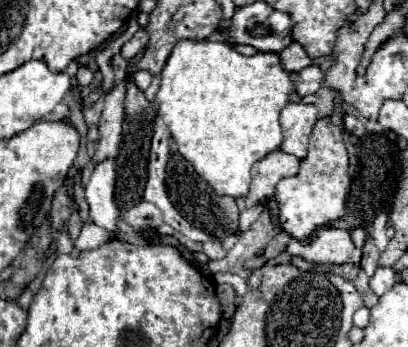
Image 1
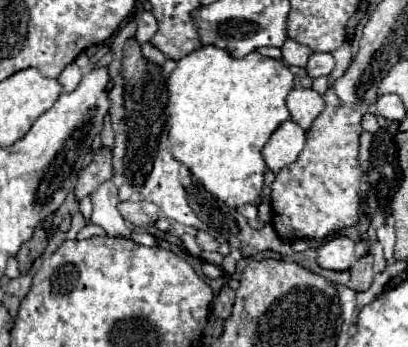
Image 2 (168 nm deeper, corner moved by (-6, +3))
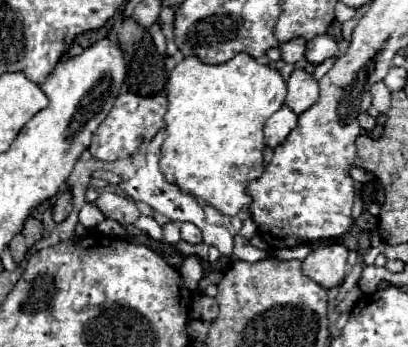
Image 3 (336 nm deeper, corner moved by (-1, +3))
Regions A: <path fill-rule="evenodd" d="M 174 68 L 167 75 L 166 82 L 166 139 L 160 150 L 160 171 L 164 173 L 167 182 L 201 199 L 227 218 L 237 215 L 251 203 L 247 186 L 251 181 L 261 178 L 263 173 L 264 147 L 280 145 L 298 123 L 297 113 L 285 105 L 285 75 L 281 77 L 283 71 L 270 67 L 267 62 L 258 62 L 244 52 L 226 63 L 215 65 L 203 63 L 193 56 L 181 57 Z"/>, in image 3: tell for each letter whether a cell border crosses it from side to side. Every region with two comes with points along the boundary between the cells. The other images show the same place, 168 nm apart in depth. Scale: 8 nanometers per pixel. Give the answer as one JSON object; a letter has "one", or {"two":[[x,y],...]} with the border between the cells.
{"A":{"two":[[284,104],[264,123],[263,137],[266,145]]}}

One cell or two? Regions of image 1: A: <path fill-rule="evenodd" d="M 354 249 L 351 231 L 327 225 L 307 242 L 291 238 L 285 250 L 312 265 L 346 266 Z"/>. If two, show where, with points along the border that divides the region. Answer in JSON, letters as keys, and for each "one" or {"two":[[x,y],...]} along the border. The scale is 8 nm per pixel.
{"A":"one"}

